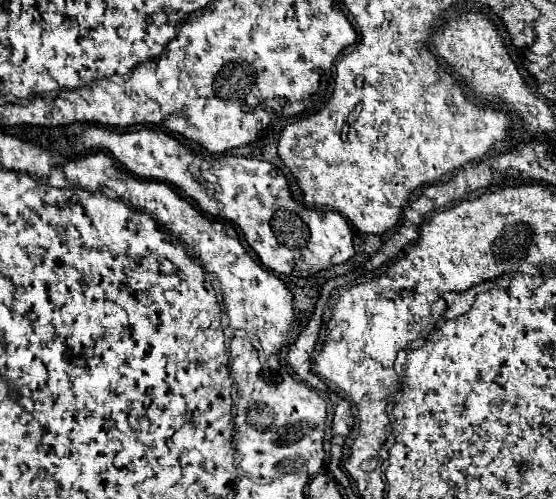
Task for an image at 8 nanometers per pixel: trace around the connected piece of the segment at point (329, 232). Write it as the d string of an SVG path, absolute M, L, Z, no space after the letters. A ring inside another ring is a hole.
M89 127L75 139L73 149L109 151L133 175L167 181L179 187L187 197L197 201L203 213L239 225L245 241L253 247L261 263L275 273L309 277L321 269L347 261L355 253L349 223L339 213L319 213L297 203L291 195L285 173L267 161L233 155L211 155L205 151L195 153L175 137L155 129L117 133L113 129ZM247 231L257 231L257 235L247 235Z

